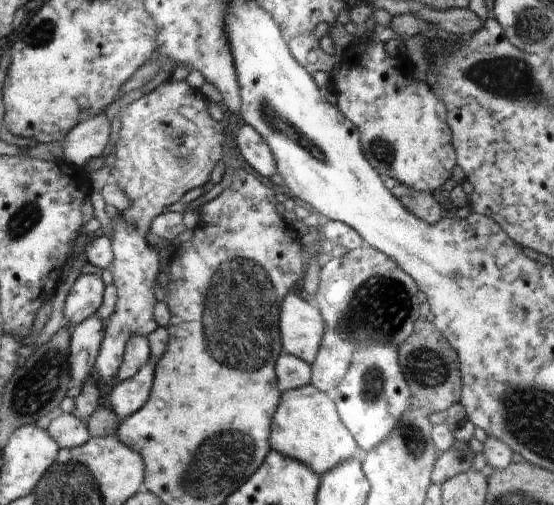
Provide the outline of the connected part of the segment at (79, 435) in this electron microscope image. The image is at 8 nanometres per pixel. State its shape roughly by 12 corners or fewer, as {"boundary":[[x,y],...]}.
{"boundary":[[72,413],[53,418],[46,432],[60,448],[92,437]]}

